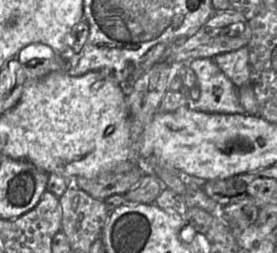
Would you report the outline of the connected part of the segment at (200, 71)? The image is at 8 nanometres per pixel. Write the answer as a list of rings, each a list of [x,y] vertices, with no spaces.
[[[199,58],[187,63],[197,77],[197,86],[200,89],[200,97],[197,101],[187,99],[188,107],[206,113],[218,114],[246,114],[240,104],[237,87],[223,73],[212,58]]]

